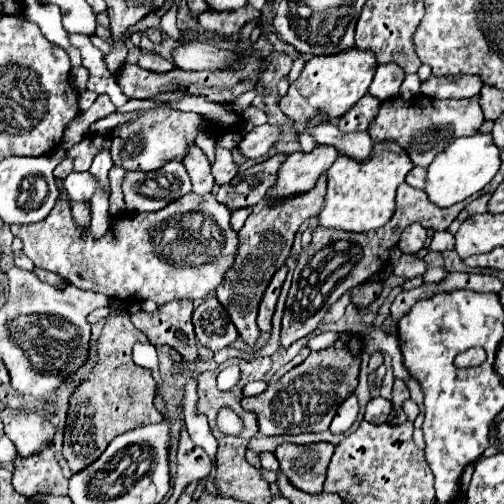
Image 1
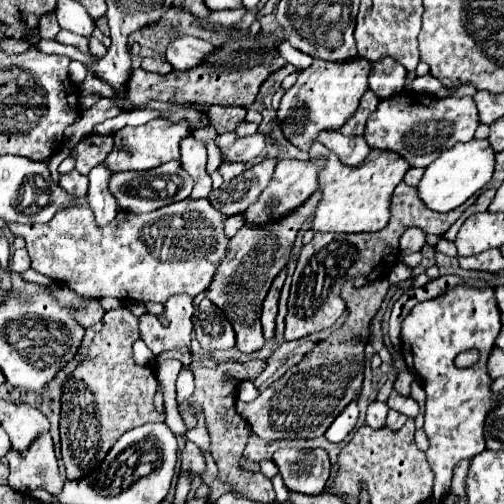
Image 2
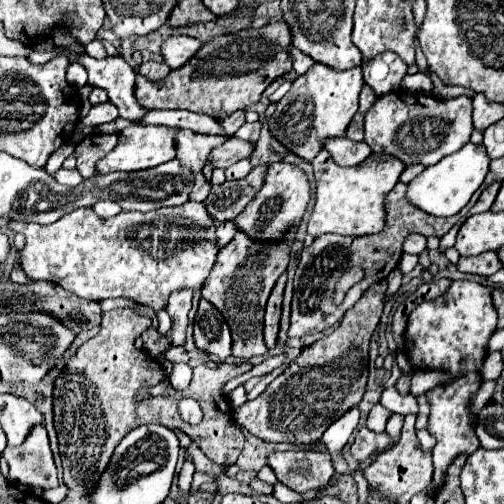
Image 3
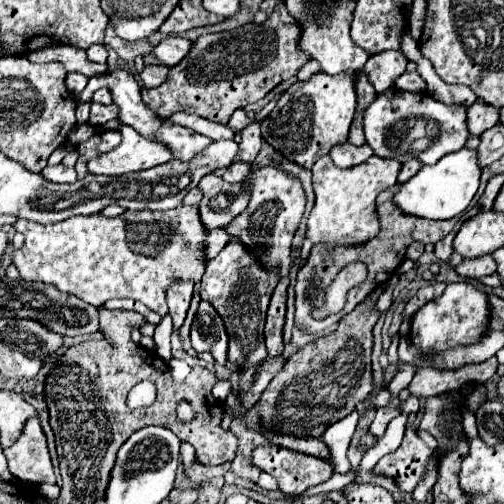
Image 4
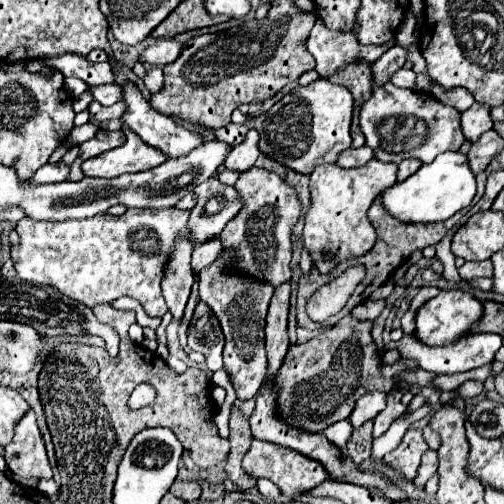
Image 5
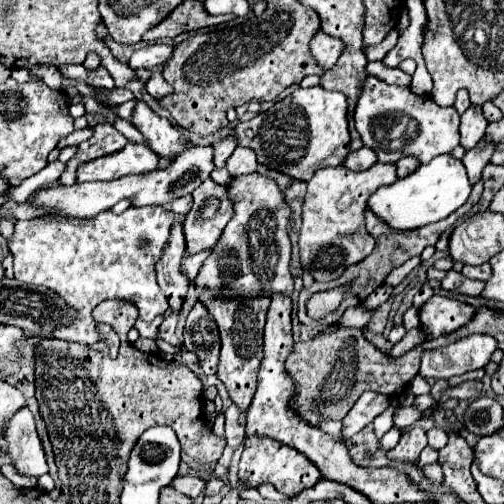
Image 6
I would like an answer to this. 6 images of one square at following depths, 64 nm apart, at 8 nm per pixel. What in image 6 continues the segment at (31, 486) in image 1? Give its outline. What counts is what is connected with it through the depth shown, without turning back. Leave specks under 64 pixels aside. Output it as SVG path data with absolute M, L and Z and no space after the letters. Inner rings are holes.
M28 406L20 408L4 426L4 440L8 442L8 454L20 474L42 476L48 472L42 442L36 434L34 418Z

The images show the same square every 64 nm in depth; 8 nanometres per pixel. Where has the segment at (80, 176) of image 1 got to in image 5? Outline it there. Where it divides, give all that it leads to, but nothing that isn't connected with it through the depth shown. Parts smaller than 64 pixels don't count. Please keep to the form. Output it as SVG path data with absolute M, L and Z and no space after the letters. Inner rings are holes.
M64 162L58 164L44 164L28 182L34 184L52 184L52 182L64 182L68 178L68 166Z

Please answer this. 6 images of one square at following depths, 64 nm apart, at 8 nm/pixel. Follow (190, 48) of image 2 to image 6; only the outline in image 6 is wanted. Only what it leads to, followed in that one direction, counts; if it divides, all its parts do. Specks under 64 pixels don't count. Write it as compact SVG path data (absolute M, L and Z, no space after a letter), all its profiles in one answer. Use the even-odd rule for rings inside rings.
M148 44L146 48L136 50L126 64L132 70L140 70L140 68L152 70L154 66L164 64L170 54L172 54L172 46L166 46L166 44Z

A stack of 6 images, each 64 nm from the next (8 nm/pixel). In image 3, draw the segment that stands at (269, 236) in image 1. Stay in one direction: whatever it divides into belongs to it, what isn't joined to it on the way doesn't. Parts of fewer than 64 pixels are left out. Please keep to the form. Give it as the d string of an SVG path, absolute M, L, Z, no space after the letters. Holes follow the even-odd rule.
M296 228L290 232L290 238L284 244L274 244L272 248L268 248L268 244L256 244L254 240L248 240L242 232L236 232L234 240L218 252L216 264L202 286L202 298L214 304L224 316L224 320L228 322L230 332L232 332L234 358L262 356L276 346L278 328L280 328L280 312L282 312L282 296L284 296L284 286L286 286L286 274L282 272L288 266L288 254L290 254L290 244L294 240L294 232ZM264 308L266 308L266 316L264 316ZM262 328L264 328L264 338L262 338Z

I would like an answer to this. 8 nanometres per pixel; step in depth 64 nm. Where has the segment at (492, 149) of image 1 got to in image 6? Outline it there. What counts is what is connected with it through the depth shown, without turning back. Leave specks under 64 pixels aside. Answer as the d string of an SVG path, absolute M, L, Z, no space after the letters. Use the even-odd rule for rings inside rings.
M440 154L428 164L420 164L418 170L410 176L378 188L368 198L368 210L374 212L374 216L388 224L394 232L406 232L450 216L468 200L470 192L472 186L464 172L464 164L460 160L454 160L450 154Z

